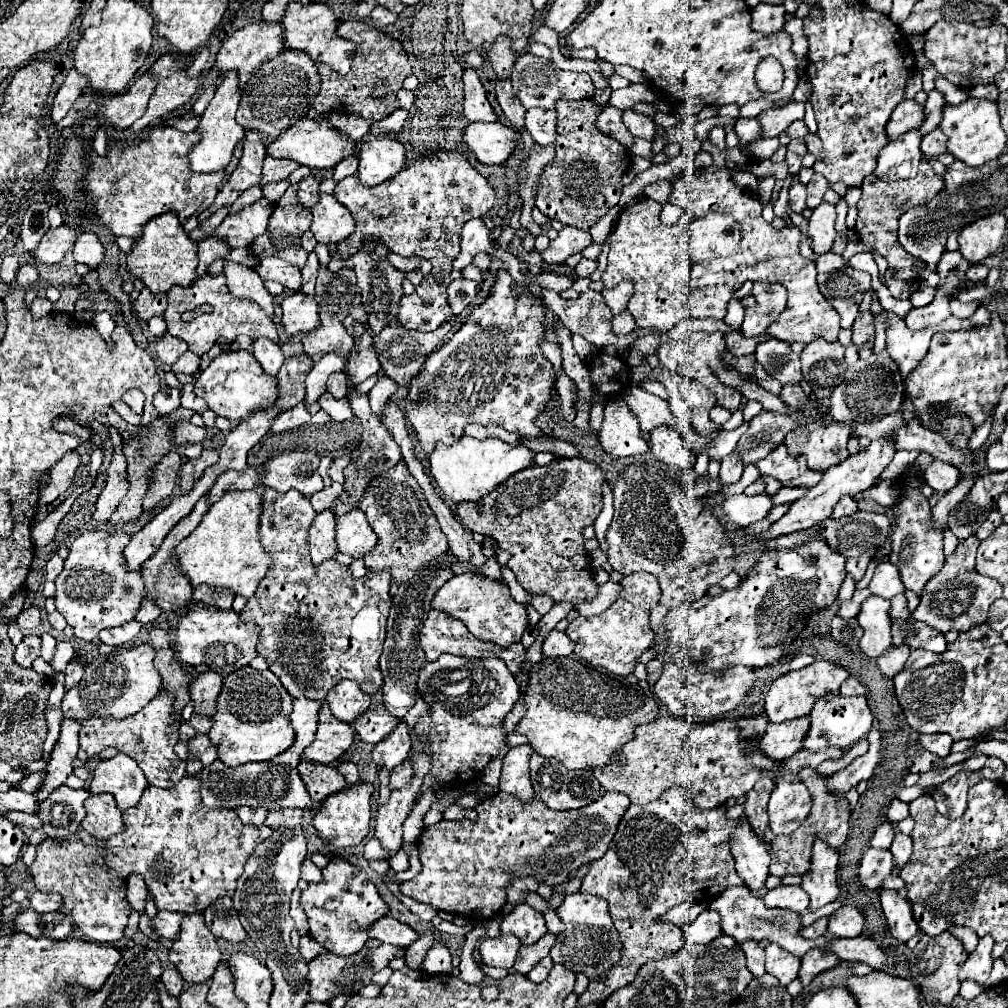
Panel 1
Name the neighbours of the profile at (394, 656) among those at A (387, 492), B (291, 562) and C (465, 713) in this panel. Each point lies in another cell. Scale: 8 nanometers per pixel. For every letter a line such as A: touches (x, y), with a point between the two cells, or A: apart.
A: touches (418, 569)
B: touches (383, 645)
C: touches (417, 675)

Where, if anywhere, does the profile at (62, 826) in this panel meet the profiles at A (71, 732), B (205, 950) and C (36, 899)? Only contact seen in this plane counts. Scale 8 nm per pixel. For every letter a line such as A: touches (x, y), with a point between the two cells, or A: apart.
A: touches (51, 791)
B: apart
C: apart

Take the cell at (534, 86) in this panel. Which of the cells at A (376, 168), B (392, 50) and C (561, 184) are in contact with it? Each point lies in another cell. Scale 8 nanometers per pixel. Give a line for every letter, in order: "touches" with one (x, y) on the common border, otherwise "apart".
A: apart
B: apart
C: touches (570, 99)

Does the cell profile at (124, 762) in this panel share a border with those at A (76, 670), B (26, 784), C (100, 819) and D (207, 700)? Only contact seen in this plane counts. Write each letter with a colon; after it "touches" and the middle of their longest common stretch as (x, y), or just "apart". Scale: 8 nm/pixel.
A: apart
B: apart
C: touches (112, 795)
D: apart

